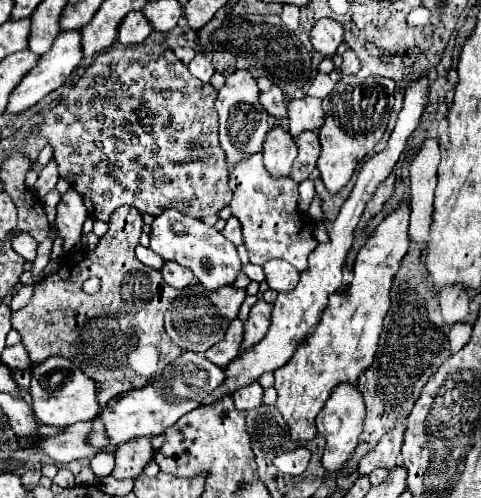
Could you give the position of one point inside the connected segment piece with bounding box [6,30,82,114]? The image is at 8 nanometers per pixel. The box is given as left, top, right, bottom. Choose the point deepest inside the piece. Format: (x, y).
(54, 67)

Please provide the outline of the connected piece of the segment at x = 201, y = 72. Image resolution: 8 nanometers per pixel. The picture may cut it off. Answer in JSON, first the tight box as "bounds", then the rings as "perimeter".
{"bounds":[188,52,214,82],"perimeter":[[[198,52],[198,54],[194,56],[194,60],[188,64],[188,70],[190,70],[192,76],[196,76],[196,78],[202,80],[202,82],[208,82],[208,80],[212,78],[212,74],[214,74],[214,68],[212,68],[208,56],[202,54],[202,52]]]}

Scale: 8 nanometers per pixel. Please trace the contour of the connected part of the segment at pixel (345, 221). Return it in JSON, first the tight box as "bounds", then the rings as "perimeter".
{"bounds":[202,78,430,404],"perimeter":[[[420,78],[416,80],[414,84],[410,84],[410,88],[406,90],[406,96],[404,96],[404,106],[398,114],[398,120],[396,120],[396,128],[394,132],[390,134],[390,140],[388,140],[388,146],[374,154],[360,170],[358,174],[358,180],[356,180],[356,186],[350,194],[350,198],[346,200],[346,204],[342,206],[338,218],[332,222],[332,228],[330,228],[330,242],[328,244],[318,244],[318,248],[314,248],[314,252],[308,256],[308,268],[300,274],[300,282],[294,290],[290,292],[280,292],[276,302],[274,302],[274,310],[272,310],[272,326],[268,330],[268,334],[264,336],[264,340],[254,346],[252,350],[248,350],[246,354],[242,354],[240,358],[232,360],[226,368],[226,380],[220,388],[216,388],[212,394],[208,394],[204,398],[202,404],[214,404],[216,400],[220,400],[222,396],[226,394],[232,394],[236,392],[240,386],[246,386],[254,380],[258,380],[264,372],[270,372],[270,370],[276,370],[280,366],[284,366],[292,354],[296,352],[300,340],[304,340],[312,330],[314,326],[318,324],[320,316],[322,316],[322,310],[326,308],[328,304],[328,296],[332,292],[336,292],[342,284],[342,266],[344,266],[344,260],[346,260],[346,254],[354,242],[354,228],[364,212],[364,206],[368,204],[368,200],[374,196],[378,184],[394,170],[394,164],[398,162],[404,146],[406,146],[406,140],[408,136],[416,130],[418,122],[420,122],[420,116],[422,116],[422,110],[426,106],[426,100],[428,100],[428,92],[430,92],[430,78]]]}

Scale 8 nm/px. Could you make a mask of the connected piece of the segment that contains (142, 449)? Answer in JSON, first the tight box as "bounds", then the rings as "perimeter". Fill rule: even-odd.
{"bounds":[112,438,154,478],"perimeter":[[[134,438],[116,448],[116,468],[112,472],[114,478],[138,478],[144,466],[154,456],[152,444],[148,438]]]}

